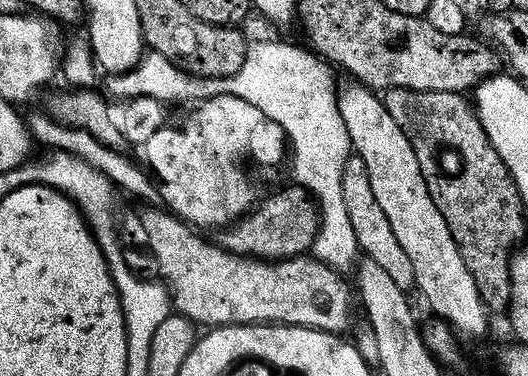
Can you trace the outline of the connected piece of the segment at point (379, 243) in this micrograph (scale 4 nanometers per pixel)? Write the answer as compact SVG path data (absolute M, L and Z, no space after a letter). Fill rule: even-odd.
M354 154L348 156L341 170L341 195L345 197L345 211L349 213L349 222L353 222L353 234L359 244L359 252L377 262L377 266L383 267L397 282L397 286L404 290L410 289L415 282L413 266L405 255L405 250L401 250L397 243L397 237L389 227L389 218L385 218L385 210L381 210L377 197L373 195L373 185L369 183L369 170L365 170L365 162Z

